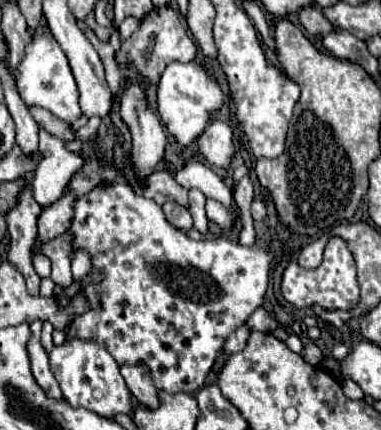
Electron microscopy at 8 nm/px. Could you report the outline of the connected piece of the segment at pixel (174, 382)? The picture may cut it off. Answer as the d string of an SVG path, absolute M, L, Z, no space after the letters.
M123 180L99 184L91 192L79 196L73 202L73 212L73 220L67 228L67 234L71 236L71 258L75 258L79 250L85 250L91 258L93 270L103 278L83 288L89 306L77 316L73 326L69 326L67 340L81 338L99 342L109 350L119 366L145 364L151 370L157 390L167 394L197 392L203 386L225 338L243 326L263 304L269 262L275 256L269 250L269 244L255 242L247 248L227 238L195 242L165 220L159 204L135 194L135 190Z

